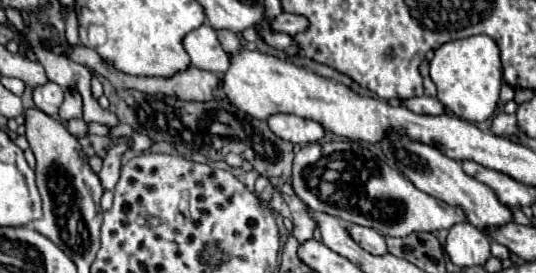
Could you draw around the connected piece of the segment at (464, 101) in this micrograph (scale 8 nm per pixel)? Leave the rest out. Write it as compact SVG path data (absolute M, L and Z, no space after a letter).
M475 35L441 45L435 51L429 69L431 79L437 85L437 99L457 117L471 123L481 123L493 115L499 101L499 87L503 75L501 75L499 49L491 37Z

